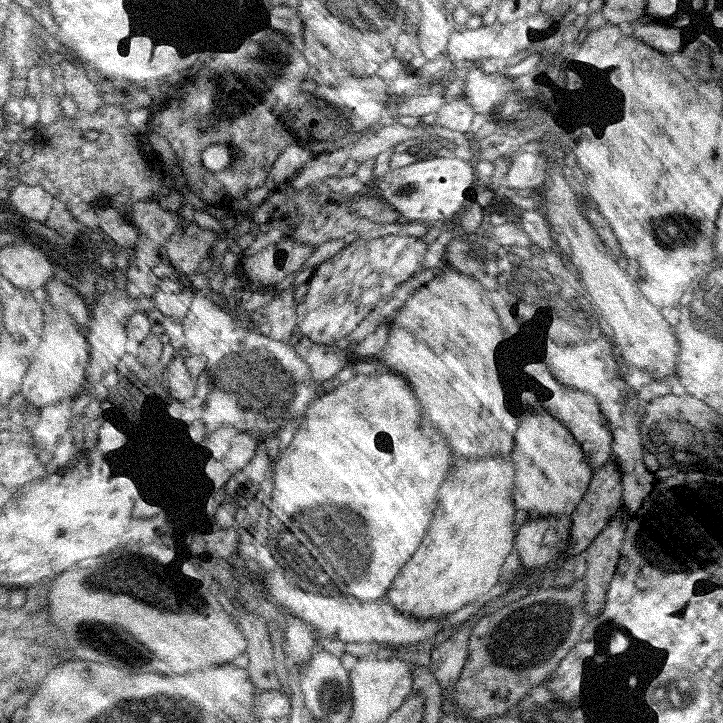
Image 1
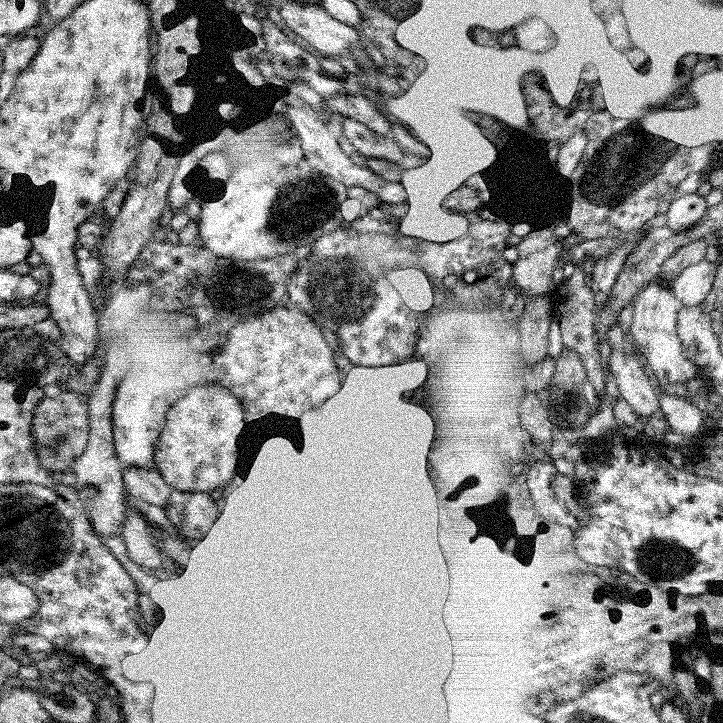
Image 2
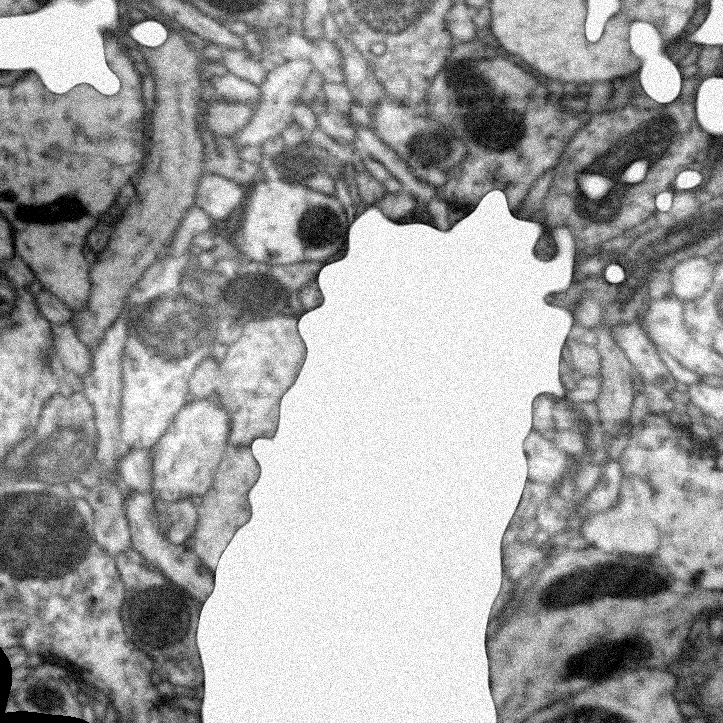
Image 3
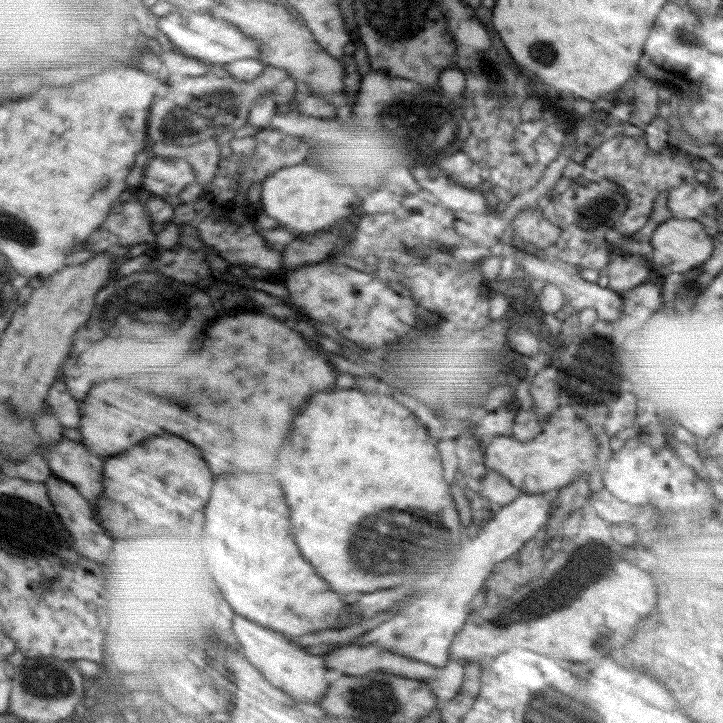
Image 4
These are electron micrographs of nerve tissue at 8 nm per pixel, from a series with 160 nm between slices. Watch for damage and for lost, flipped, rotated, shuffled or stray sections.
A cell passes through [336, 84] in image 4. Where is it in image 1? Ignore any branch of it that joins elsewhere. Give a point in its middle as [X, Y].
[423, 104]

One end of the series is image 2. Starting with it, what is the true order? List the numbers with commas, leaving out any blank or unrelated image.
2, 3, 1, 4

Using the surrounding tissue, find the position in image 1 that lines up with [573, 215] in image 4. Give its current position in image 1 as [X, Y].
[152, 216]

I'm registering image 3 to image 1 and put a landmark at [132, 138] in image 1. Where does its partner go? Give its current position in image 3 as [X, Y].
[593, 144]

